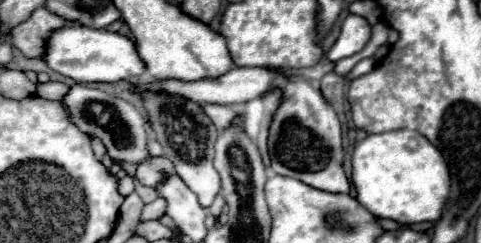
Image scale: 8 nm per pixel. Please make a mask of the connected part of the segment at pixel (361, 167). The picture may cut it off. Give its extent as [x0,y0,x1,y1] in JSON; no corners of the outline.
[352,129,450,225]

